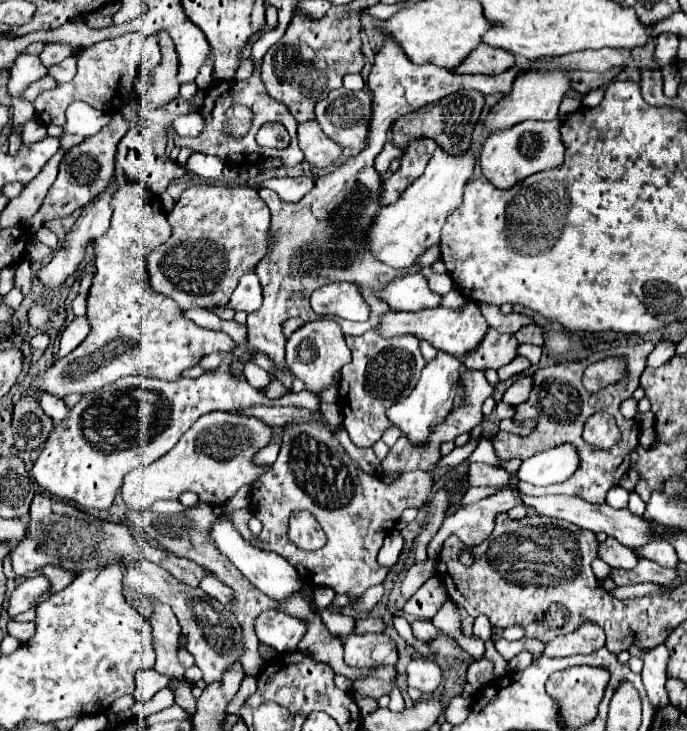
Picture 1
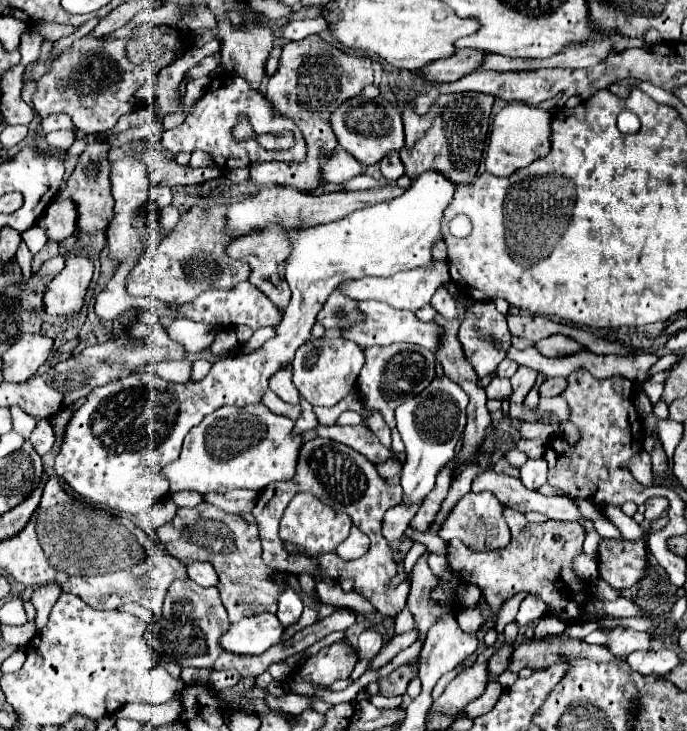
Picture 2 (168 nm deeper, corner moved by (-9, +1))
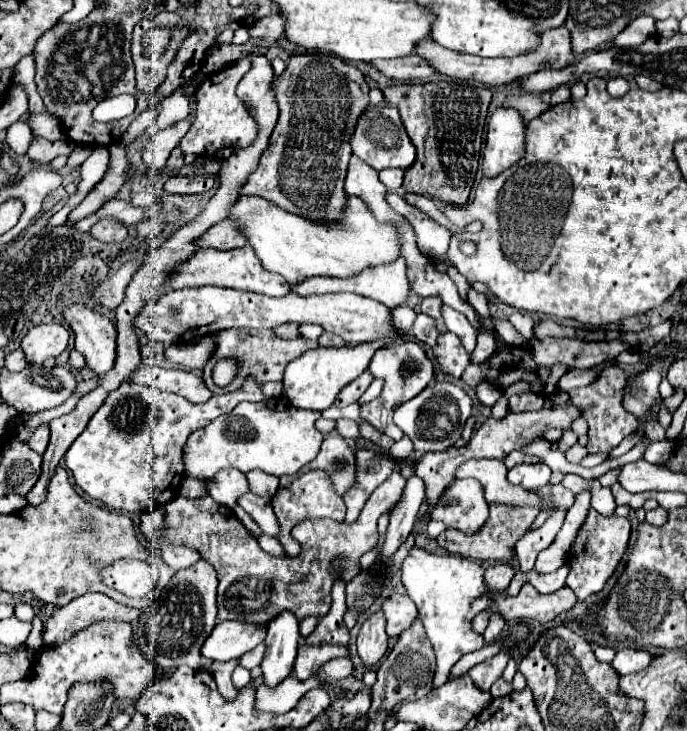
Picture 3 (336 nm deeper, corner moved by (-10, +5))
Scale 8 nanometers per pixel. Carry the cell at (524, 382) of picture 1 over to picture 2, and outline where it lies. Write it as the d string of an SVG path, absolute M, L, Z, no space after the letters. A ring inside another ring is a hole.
M545 378L539 386L539 396L557 396L567 388L565 378Z

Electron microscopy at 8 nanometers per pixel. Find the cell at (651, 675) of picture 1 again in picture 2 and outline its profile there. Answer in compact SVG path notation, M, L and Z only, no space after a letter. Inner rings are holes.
M613 628L613 632L601 632L595 630L583 638L587 644L597 644L605 646L611 654L617 657L627 656L637 650L647 650L649 648L649 634L647 632L637 632L633 628Z

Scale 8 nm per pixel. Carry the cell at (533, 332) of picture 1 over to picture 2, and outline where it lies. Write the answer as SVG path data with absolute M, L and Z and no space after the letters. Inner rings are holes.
M553 334L549 338L543 338L543 340L539 340L535 344L535 348L543 356L549 356L549 358L555 358L555 356L571 356L571 354L577 354L581 350L587 350L585 346L577 344L573 338L563 336L563 334Z

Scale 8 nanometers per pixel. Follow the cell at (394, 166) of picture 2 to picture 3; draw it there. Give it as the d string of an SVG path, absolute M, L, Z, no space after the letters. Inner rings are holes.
M382 170L380 172L380 180L384 182L384 186L386 186L388 192L398 192L400 190L402 176L404 176L402 170Z

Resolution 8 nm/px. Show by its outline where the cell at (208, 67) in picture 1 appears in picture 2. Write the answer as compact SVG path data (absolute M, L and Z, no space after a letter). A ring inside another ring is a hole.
M207 56L201 64L197 64L189 70L189 78L209 78L215 68L217 68L217 60L213 56Z

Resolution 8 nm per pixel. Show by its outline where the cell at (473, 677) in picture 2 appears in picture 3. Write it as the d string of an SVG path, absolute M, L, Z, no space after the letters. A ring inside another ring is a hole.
M500 652L500 654L496 654L496 656L492 656L492 658L488 658L488 660L484 660L484 662L480 662L480 664L476 664L468 674L470 674L470 678L478 684L478 686L482 686L482 690L490 690L490 686L498 680L498 676L504 672L504 668L506 668L506 664L508 664L508 654L506 652Z

